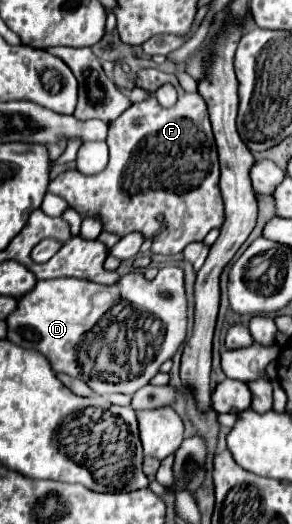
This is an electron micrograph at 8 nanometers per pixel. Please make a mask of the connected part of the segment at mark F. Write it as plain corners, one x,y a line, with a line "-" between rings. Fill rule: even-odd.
140,70
136,84
150,92
158,90
160,84
172,84
178,90
178,102
170,110
162,108
154,96
144,102
132,104
108,126
106,143
109,149
109,161
98,176
82,176
78,170
66,170
54,180
50,180
48,190
64,198
82,218
96,218
104,230
126,236
134,230
140,230
144,238
154,238
154,254
178,254
186,244
204,240
212,228
220,228
224,222
224,204
218,188
218,154
208,120
206,100
198,100
194,92
186,92
174,74
160,70
-
156,216
164,216
164,224
158,224

